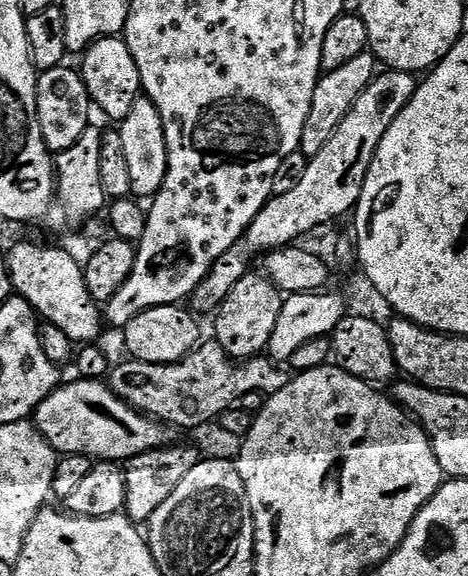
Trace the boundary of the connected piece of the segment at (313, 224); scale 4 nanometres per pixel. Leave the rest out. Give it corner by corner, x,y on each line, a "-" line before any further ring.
383,70
375,74
374,80
356,97
356,105
352,105
350,112
344,117
344,121
336,129
336,133
320,149
320,153
309,156
304,177
288,193
274,195
260,213
256,213
256,221
248,225
248,229
212,265
208,277
194,290
192,296
192,307
195,312
210,311
217,312
218,306
232,293
236,281
240,281
251,270
250,262
259,255
265,256
272,251
279,251
281,247
289,247
297,244
301,235
338,219
341,215
349,216
360,201
360,193
364,189
364,181
368,177
368,169
376,157
376,149
388,133
392,121
400,117
404,105
412,101
416,93
419,80
408,71

